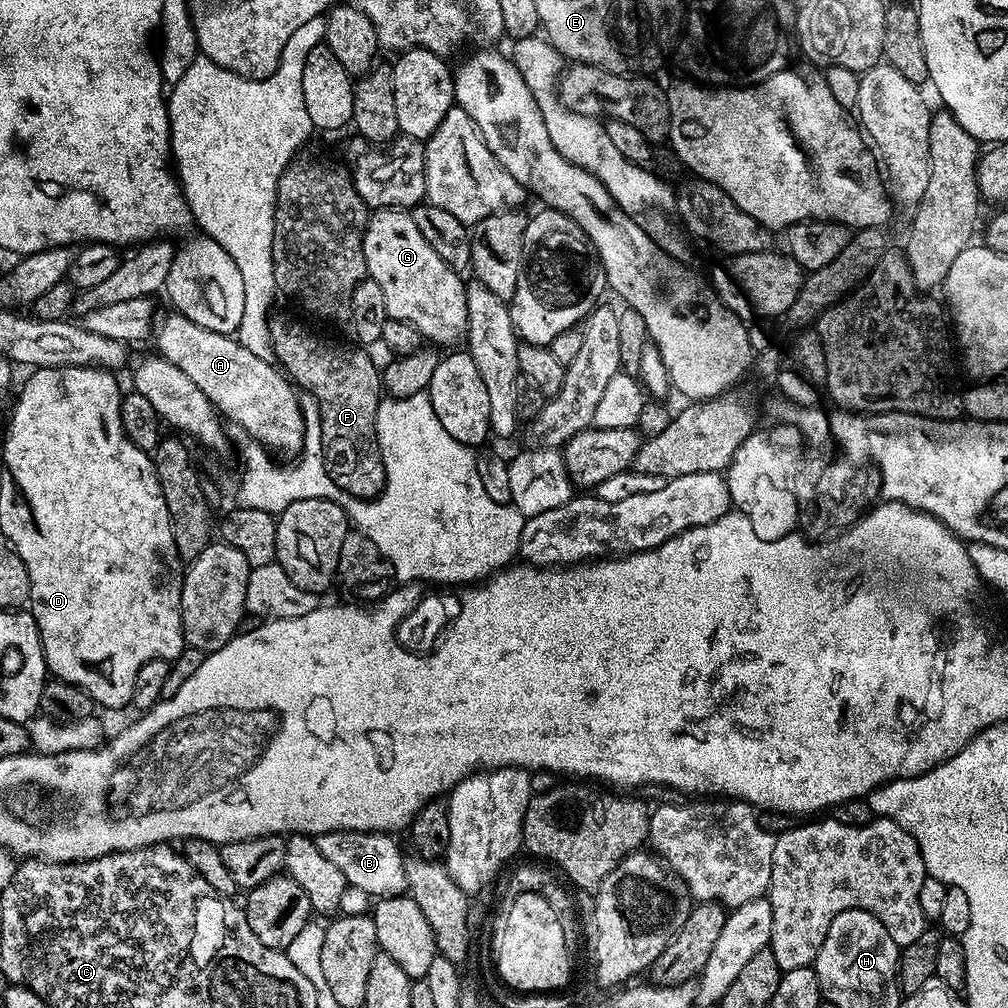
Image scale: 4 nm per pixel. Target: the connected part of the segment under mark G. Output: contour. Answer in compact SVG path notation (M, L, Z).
M399 208L373 211L364 231L364 257L368 276L378 282L386 298L388 319L410 322L425 341L436 346L456 346L459 340L461 343L467 337L465 281L460 281L461 273L446 266L446 262L438 258L434 246L422 238L418 226L414 226L411 211Z

